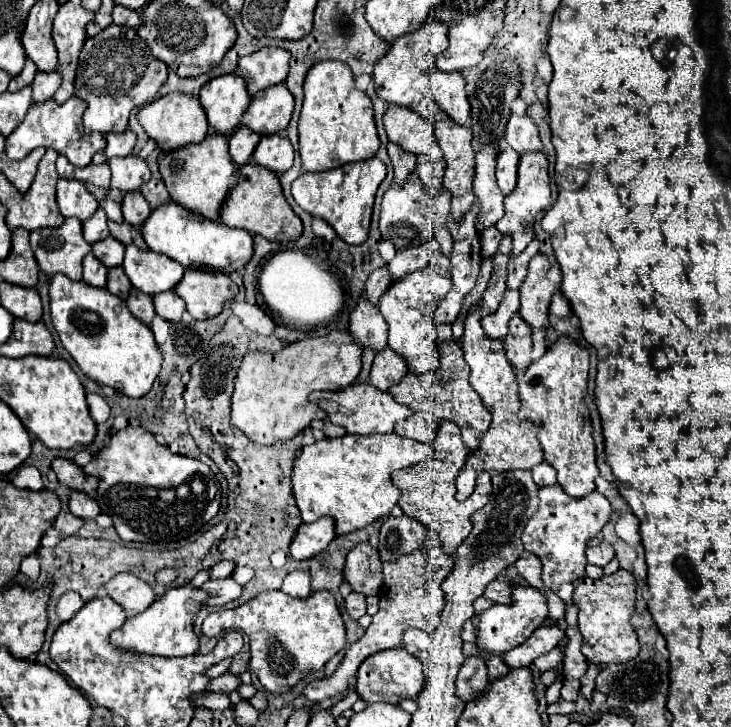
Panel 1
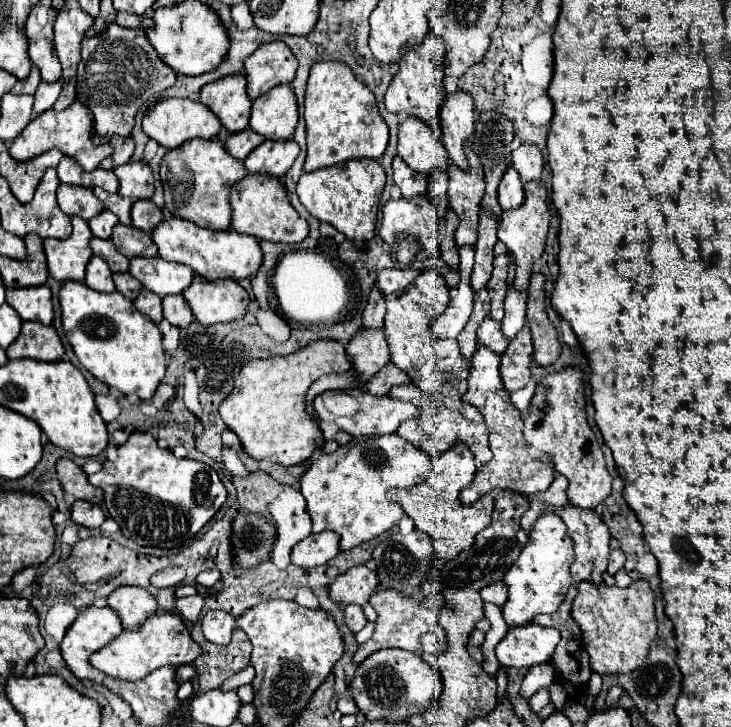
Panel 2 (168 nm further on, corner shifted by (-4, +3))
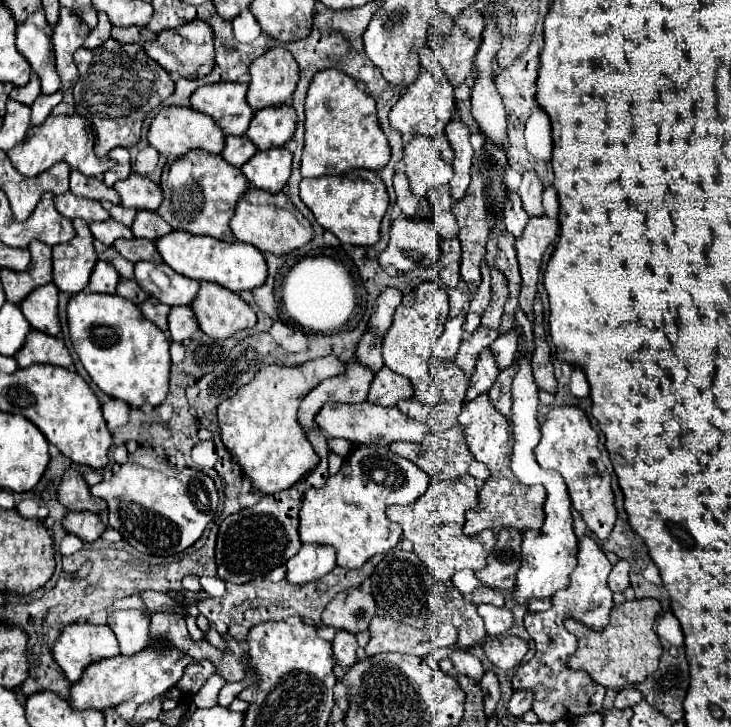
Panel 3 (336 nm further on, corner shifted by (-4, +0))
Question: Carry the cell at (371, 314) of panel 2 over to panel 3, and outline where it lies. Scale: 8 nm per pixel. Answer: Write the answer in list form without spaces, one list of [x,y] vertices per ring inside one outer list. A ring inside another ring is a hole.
[[[370,326],[366,328],[366,332],[362,334],[358,348],[356,348],[356,360],[362,364],[368,364],[374,372],[382,368],[382,340],[370,330]]]

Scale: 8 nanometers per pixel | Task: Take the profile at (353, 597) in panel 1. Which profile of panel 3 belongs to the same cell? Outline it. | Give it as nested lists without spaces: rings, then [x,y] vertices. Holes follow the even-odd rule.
[[[336,630],[336,636],[332,640],[332,650],[334,650],[334,660],[340,666],[352,666],[356,662],[356,636],[352,632]]]

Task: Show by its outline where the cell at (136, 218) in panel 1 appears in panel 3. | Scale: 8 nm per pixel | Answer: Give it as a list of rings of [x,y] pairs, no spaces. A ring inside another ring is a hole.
[[[190,150],[188,154],[170,162],[162,172],[162,194],[164,200],[156,212],[138,210],[136,220],[132,224],[132,232],[136,238],[156,240],[174,230],[186,230],[190,234],[204,234],[224,242],[234,242],[234,234],[228,226],[234,216],[234,206],[238,198],[248,190],[248,180],[240,168],[228,164],[220,154],[210,154],[204,150]]]

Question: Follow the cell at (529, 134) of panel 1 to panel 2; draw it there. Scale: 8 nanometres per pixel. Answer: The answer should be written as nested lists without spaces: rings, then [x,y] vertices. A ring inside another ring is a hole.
[[[520,145],[512,153],[512,167],[518,171],[522,185],[540,183],[544,179],[544,161],[536,145]]]

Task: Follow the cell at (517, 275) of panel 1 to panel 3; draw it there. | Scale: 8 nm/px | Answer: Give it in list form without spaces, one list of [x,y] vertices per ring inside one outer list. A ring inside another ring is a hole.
[[[512,328],[510,332],[504,332],[500,334],[492,344],[492,354],[496,356],[496,364],[498,368],[506,368],[514,362],[514,356],[516,356],[516,344],[518,344],[518,332]]]

